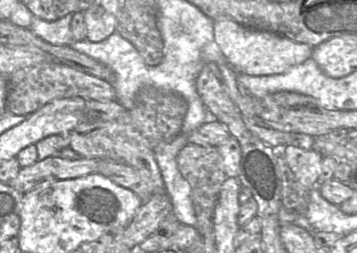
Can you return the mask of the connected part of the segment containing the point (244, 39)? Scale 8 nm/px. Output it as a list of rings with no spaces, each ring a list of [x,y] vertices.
[[[229,17],[214,18],[213,32],[226,62],[240,74],[254,76],[280,74],[312,57],[313,47],[308,44],[295,42],[273,32],[245,26]]]

